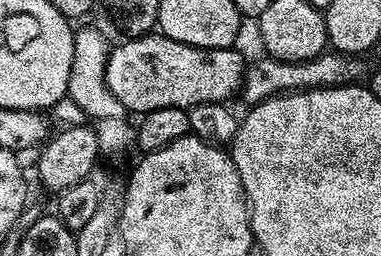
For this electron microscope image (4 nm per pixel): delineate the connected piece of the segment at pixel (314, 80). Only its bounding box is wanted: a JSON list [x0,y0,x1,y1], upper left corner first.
[241,52,363,107]

